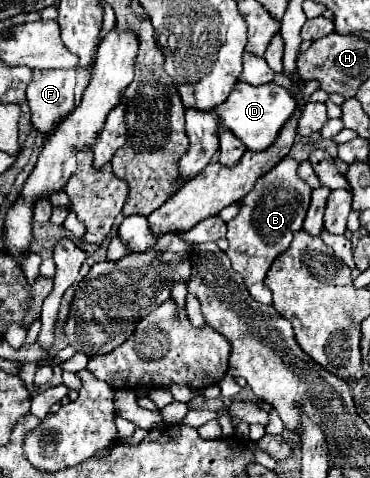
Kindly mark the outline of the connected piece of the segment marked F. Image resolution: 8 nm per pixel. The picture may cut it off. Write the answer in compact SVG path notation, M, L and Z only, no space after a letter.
M33 70L27 86L31 122L43 134L75 108L75 70Z

